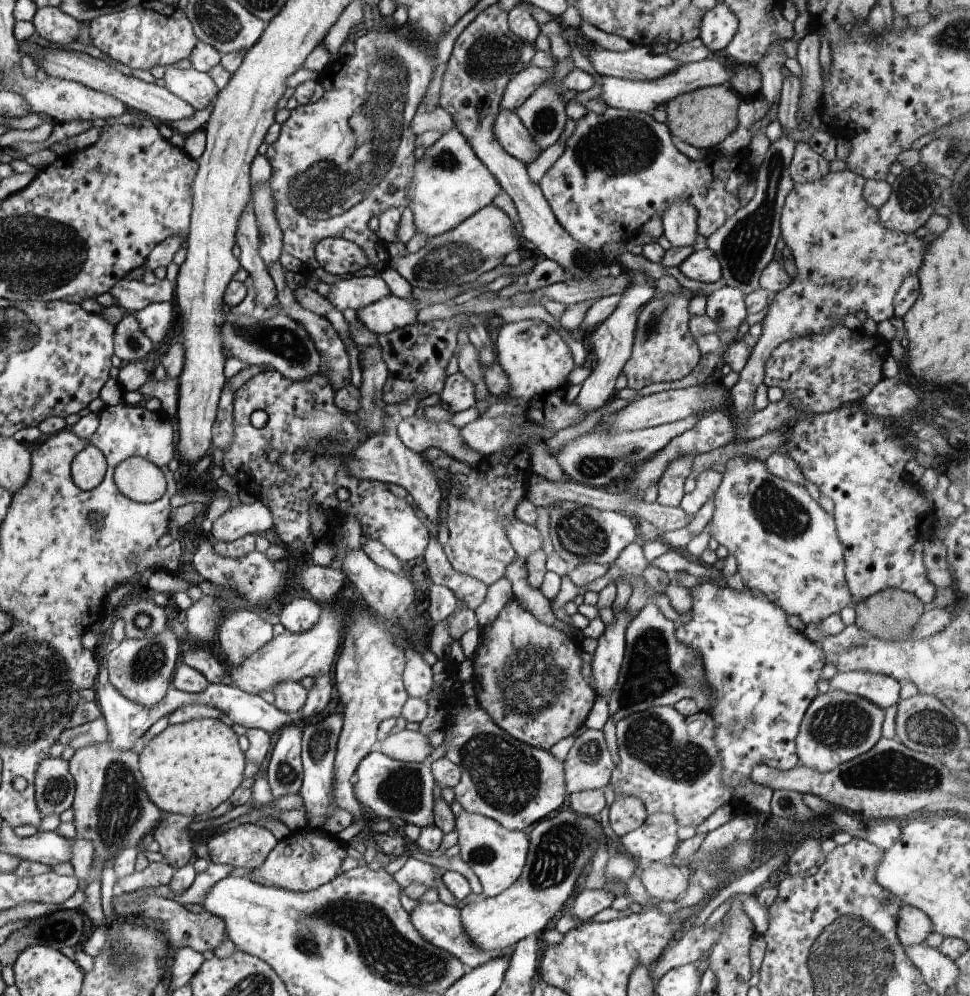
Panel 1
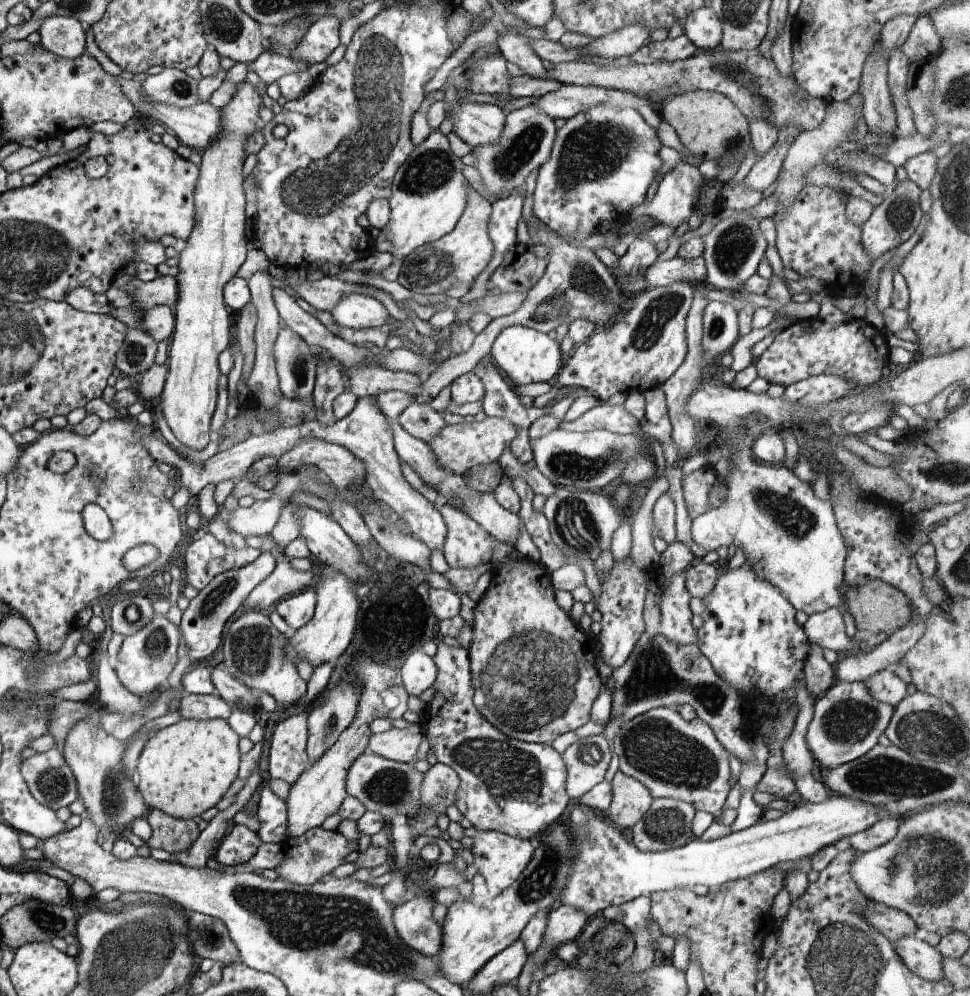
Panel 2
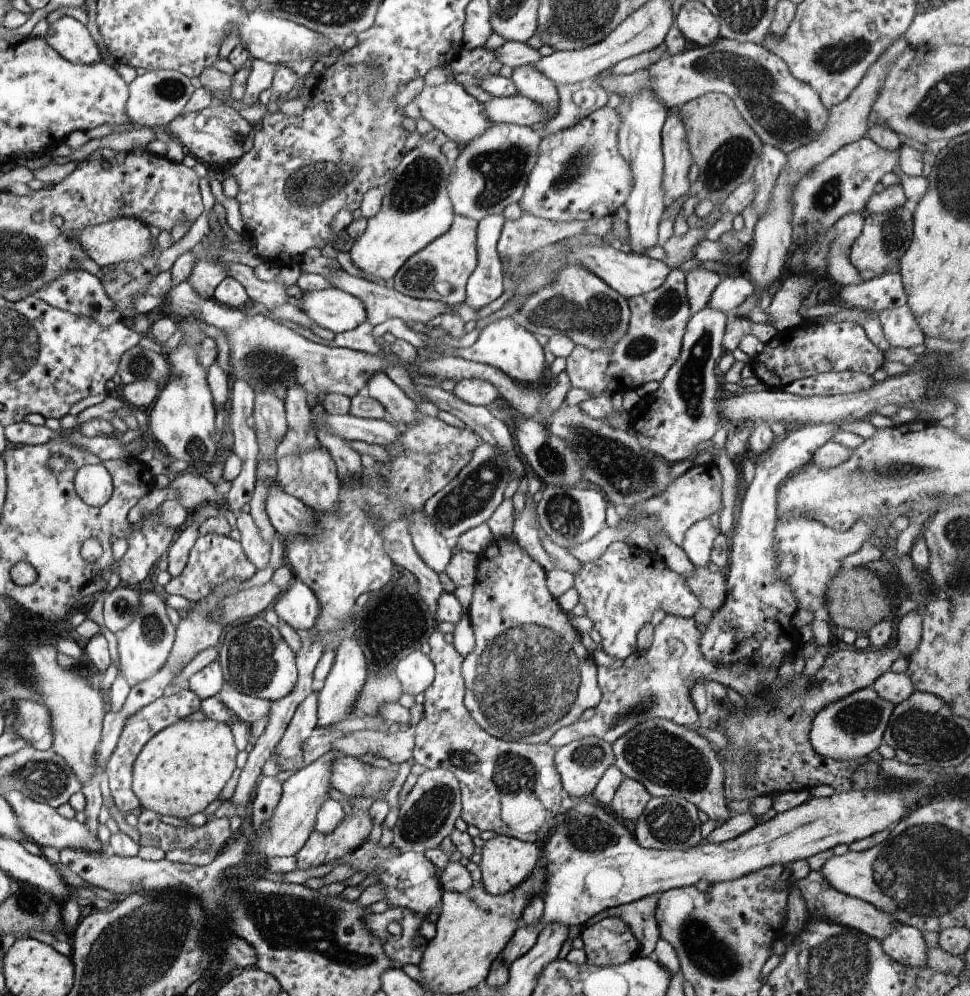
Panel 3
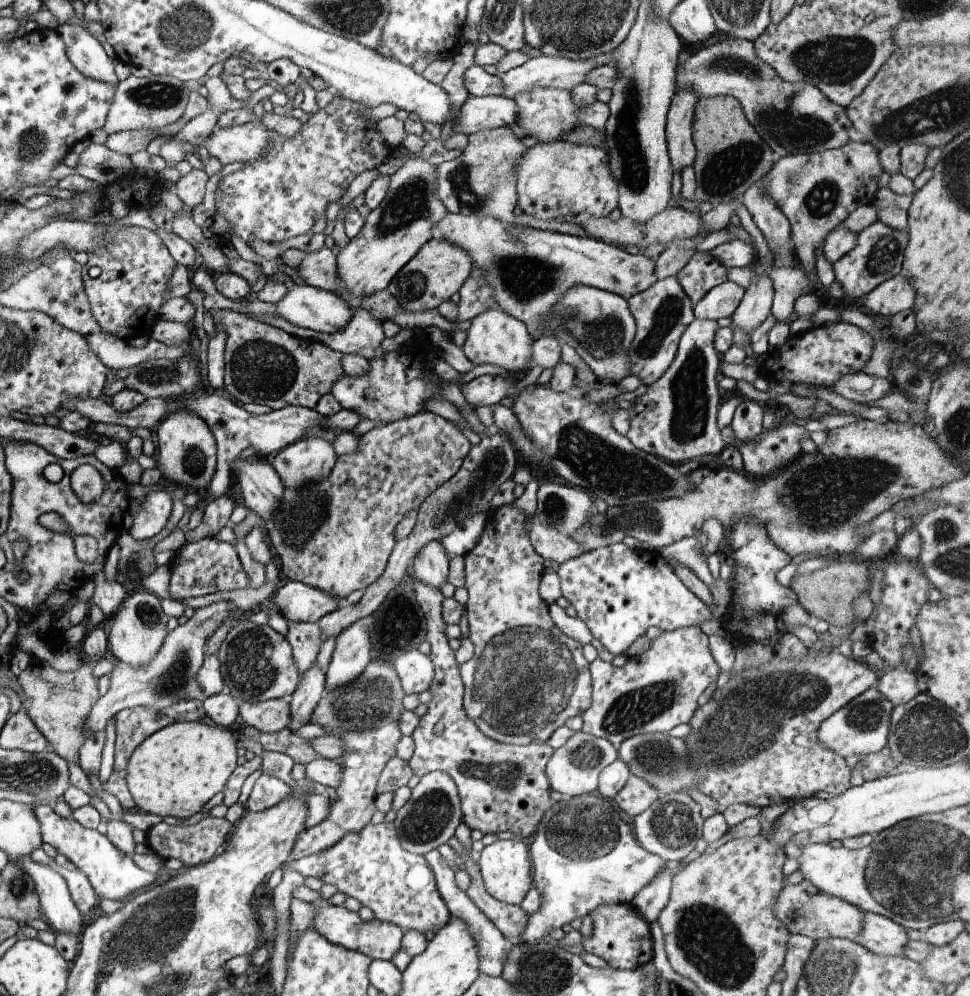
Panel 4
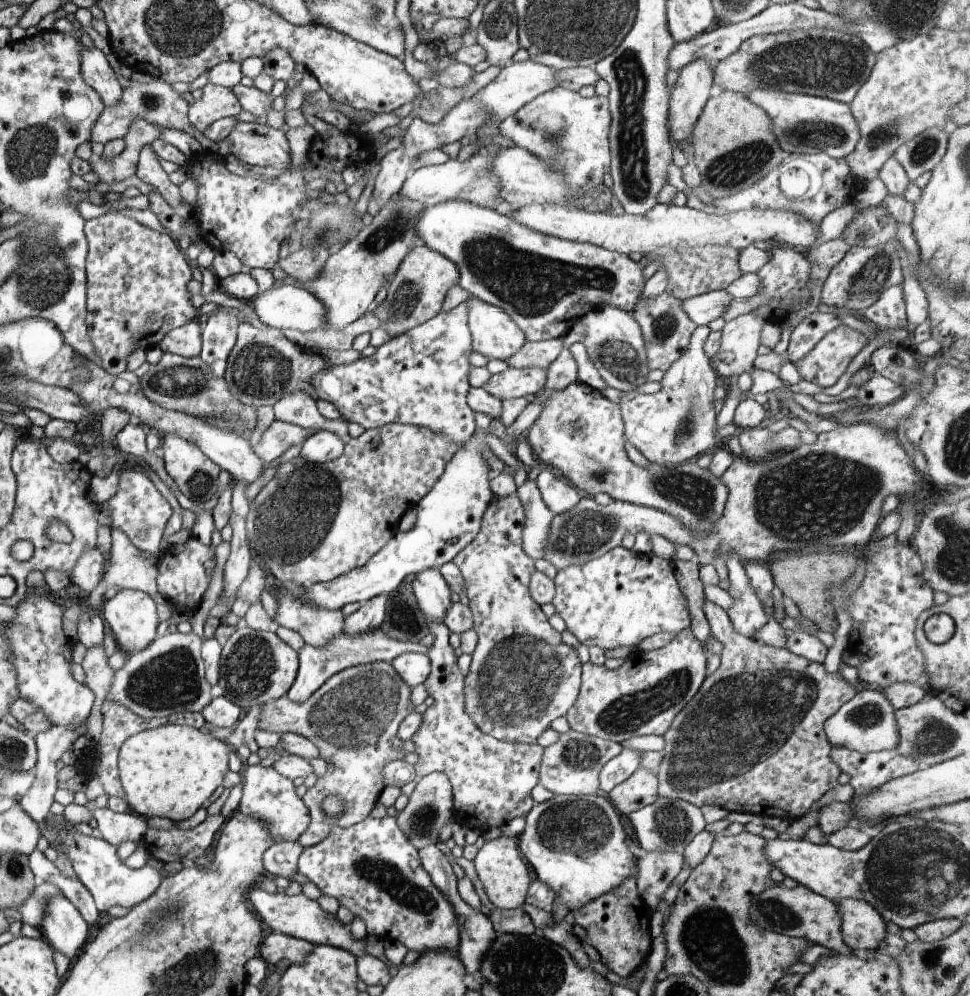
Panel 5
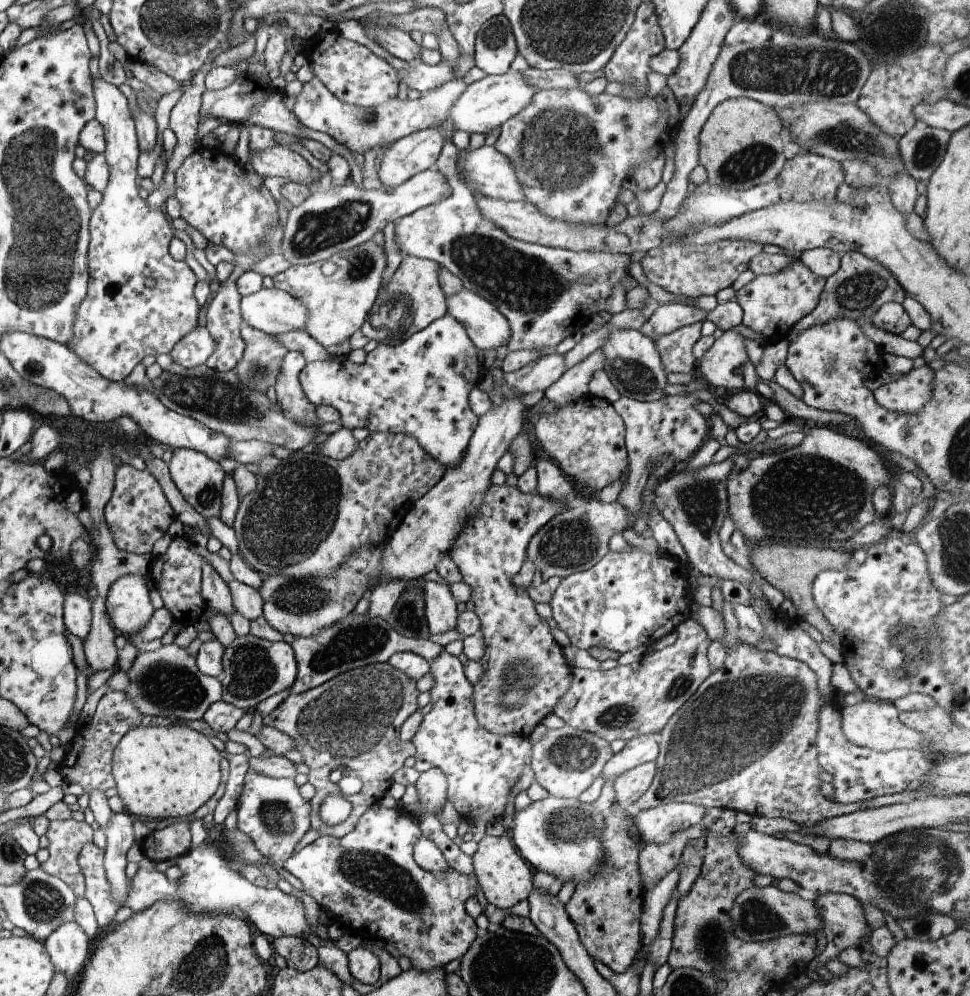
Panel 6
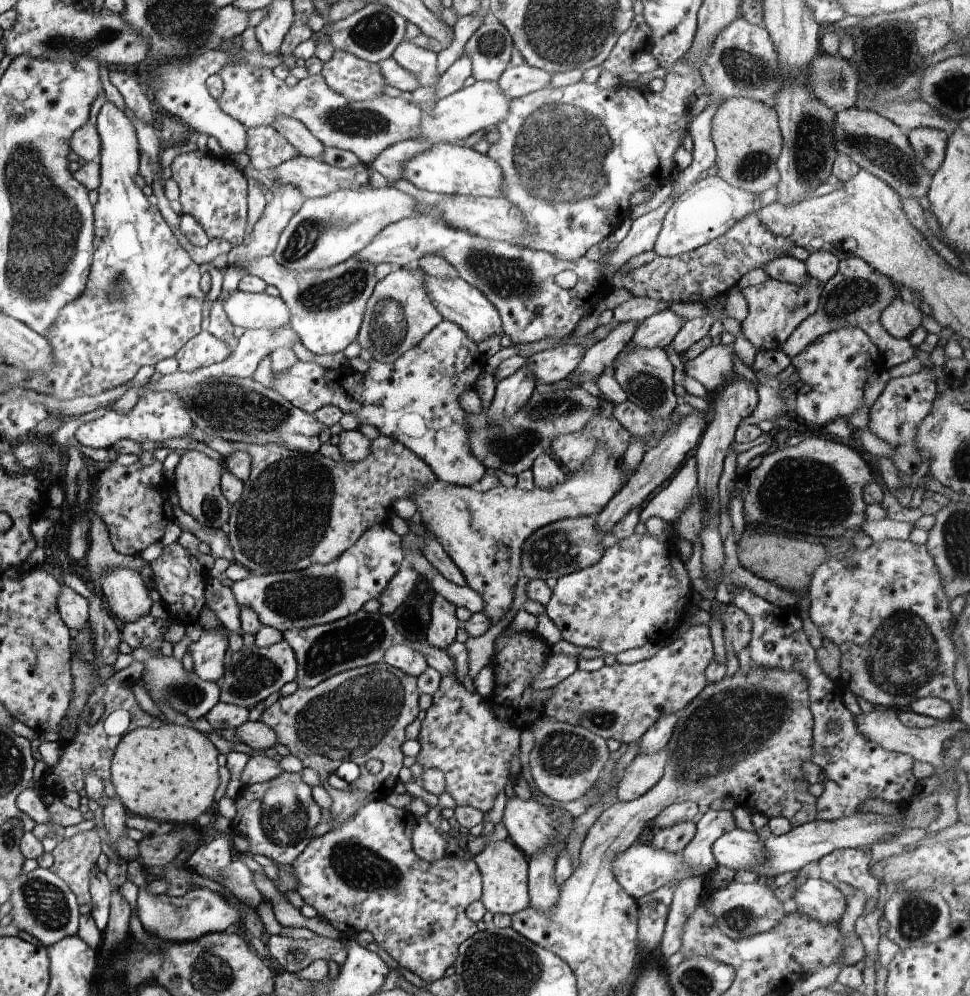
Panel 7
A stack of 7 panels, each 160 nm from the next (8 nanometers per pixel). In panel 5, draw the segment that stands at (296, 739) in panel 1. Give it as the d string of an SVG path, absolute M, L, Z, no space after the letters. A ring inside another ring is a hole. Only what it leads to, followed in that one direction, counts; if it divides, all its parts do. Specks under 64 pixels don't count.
M381 628L376 630L366 630L362 634L346 634L342 632L338 638L334 638L332 642L326 642L326 646L311 646L304 644L298 653L299 668L294 684L285 695L293 702L304 702L310 698L318 688L324 685L326 680L338 674L342 670L366 663L374 662L391 662L396 656L408 652L418 652L420 654L428 654L430 648L420 644L420 642L400 641L390 638L383 632Z

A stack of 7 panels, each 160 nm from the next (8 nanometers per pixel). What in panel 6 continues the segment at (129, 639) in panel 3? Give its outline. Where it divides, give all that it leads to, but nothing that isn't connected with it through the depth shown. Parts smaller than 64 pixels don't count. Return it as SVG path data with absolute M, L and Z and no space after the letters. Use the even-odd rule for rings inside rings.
M125 575L114 582L107 593L106 614L119 635L137 634L155 612L149 590L142 577Z

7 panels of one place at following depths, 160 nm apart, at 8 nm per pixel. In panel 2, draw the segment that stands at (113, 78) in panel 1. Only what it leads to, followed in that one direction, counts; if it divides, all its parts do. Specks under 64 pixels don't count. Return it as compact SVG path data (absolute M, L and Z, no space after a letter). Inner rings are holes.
M118 77L122 90L130 100L136 109L141 112L144 116L152 116L154 120L160 120L163 122L163 126L166 130L174 136L180 144L184 144L196 149L198 152L202 151L219 135L221 129L221 110L214 108L210 103L198 103L191 107L178 108L174 105L167 105L164 103L149 103L145 99L145 94L142 92L142 85L138 81L133 79L126 80Z

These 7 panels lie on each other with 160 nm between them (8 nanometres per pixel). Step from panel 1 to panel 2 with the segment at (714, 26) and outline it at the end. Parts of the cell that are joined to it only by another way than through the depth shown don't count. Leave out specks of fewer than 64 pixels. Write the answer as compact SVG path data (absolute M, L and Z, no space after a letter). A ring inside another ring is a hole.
M708 5L688 13L683 30L698 50L720 47L723 37L722 21Z

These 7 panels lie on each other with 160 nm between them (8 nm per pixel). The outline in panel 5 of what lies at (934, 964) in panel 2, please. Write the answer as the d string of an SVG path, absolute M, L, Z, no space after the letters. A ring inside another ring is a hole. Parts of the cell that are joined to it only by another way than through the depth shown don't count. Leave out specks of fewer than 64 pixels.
M844 898L838 901L836 906L840 914L840 934L846 946L855 953L863 950L876 952L887 934L886 924L880 914L868 902L856 898Z

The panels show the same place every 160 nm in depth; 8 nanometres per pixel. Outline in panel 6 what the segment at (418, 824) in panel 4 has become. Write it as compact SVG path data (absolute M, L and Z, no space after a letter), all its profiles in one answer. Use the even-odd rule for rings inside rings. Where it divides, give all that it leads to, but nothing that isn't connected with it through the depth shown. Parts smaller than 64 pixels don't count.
M432 768L427 772L420 773L418 781L414 784L416 791L418 791L418 802L420 802L420 809L414 810L411 813L419 824L422 816L428 814L435 814L438 810L442 810L446 804L448 782L446 776L442 773L440 768Z

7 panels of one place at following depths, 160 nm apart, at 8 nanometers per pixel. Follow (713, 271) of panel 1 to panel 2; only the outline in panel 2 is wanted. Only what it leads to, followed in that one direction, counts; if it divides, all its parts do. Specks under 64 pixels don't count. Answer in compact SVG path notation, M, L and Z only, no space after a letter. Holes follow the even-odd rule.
M678 256L667 261L656 261L645 273L643 279L648 288L661 287L685 279L692 285L706 284L707 266L703 256L683 259Z

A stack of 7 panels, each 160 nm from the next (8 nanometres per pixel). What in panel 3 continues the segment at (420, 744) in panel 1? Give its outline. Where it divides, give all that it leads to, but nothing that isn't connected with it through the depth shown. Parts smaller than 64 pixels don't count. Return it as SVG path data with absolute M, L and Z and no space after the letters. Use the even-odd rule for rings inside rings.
M410 727L404 732L375 732L374 730L362 730L348 733L347 736L336 738L332 742L332 750L336 750L344 757L355 757L358 759L370 759L382 764L400 765L413 759L415 748L415 730Z

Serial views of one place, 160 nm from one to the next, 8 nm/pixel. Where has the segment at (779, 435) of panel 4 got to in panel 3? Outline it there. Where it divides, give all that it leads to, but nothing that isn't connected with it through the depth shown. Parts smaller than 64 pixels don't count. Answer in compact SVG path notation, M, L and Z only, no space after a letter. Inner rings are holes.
M838 423L806 425L802 424L800 428L787 433L786 438L779 439L767 452L758 455L755 466L755 475L752 484L746 490L740 508L740 516L736 531L731 532L731 538L728 542L728 565L724 569L726 575L726 600L720 610L713 612L712 620L706 625L706 632L702 634L700 640L700 652L708 662L712 664L722 664L731 666L742 660L754 660L760 662L764 668L776 668L782 665L784 656L790 651L795 650L794 642L790 635L793 630L791 623L792 616L798 610L796 598L786 582L782 582L776 574L778 558L774 552L774 530L777 520L776 490L778 486L795 471L812 461L814 452L830 441L834 434L838 433Z

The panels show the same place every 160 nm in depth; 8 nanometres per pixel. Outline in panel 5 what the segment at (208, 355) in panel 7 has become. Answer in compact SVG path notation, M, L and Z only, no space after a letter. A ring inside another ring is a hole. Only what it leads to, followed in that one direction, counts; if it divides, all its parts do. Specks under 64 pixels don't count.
M193 319L166 334L160 340L159 348L164 353L173 353L186 358L199 357L202 352L202 336L199 322Z

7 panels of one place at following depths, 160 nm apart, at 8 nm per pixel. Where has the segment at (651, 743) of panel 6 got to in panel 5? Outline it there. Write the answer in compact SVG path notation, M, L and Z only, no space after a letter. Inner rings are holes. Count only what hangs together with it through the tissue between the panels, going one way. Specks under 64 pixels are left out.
M623 749L619 756L614 756L599 775L599 793L607 796L612 788L628 780L638 768L641 767L640 756L642 752L638 750Z

